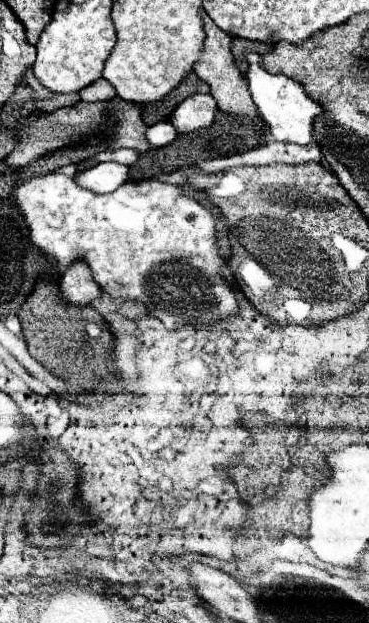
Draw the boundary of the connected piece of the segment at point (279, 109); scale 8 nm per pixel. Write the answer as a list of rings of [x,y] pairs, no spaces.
[[[250,64],[248,72],[246,72],[246,80],[248,80],[248,90],[252,94],[252,100],[260,112],[260,116],[266,120],[266,124],[270,126],[270,132],[274,136],[274,140],[286,140],[286,142],[294,142],[294,144],[312,144],[312,124],[314,118],[322,112],[320,104],[316,104],[314,100],[310,100],[304,94],[304,88],[298,86],[298,82],[286,78],[286,76],[276,76],[266,72],[260,64]]]

